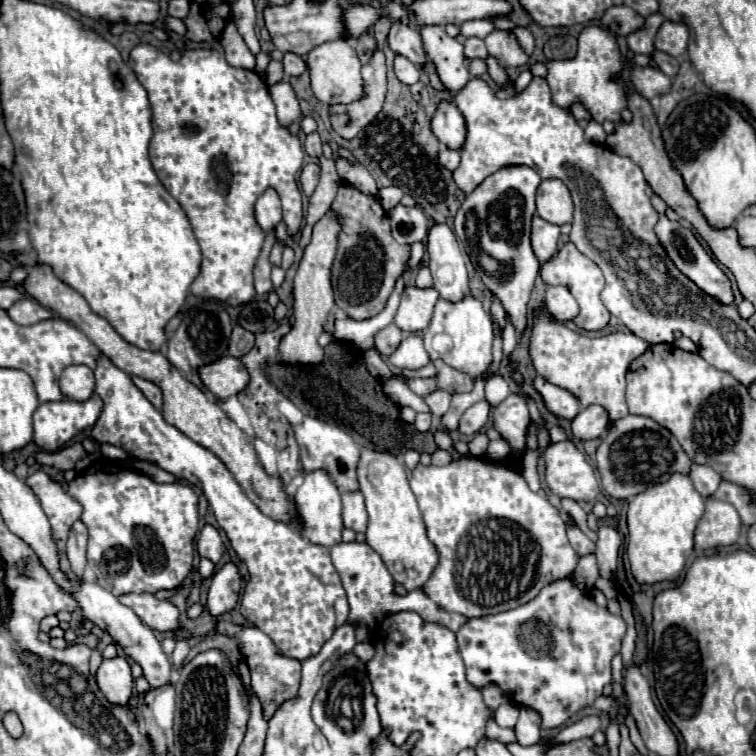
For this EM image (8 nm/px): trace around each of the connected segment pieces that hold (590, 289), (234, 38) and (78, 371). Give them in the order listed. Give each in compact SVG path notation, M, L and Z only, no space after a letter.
M566 242L562 246L562 250L558 250L556 256L552 256L552 260L548 260L542 266L540 274L542 274L544 284L560 284L560 286L566 286L570 290L570 294L576 298L576 302L580 306L580 312L578 312L574 324L578 328L588 330L588 332L598 332L598 330L604 330L608 326L610 312L606 310L606 306L600 300L600 292L604 288L604 276L602 276L600 268L596 266L596 262L592 262L590 258L586 258L584 254L580 254L572 242Z
M230 22L226 26L226 30L222 32L222 38L220 38L222 46L224 46L224 52L226 52L226 62L230 66L236 66L236 68L246 68L246 70L254 70L256 68L256 58L254 54L248 50L244 38L240 36L238 28L234 22Z
M72 364L60 376L60 390L66 398L84 402L94 392L94 372L88 366Z

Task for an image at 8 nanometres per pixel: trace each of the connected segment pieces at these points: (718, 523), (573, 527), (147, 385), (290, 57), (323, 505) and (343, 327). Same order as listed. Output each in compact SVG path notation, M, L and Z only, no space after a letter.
M708 498L704 516L696 528L694 542L698 550L730 546L738 540L740 532L742 532L742 520L736 508L728 502Z
M568 524L568 540L570 540L572 548L574 548L580 556L586 556L586 554L594 552L594 542L578 528L578 524Z
M134 376L134 378L132 378L132 382L134 382L142 392L144 392L144 396L152 402L152 406L154 406L156 410L160 410L160 408L162 408L162 394L160 394L158 386L154 386L152 382L142 380L142 378L138 378L138 376Z
M284 54L284 72L288 74L288 76L302 76L306 70L308 70L308 66L306 66L306 62L304 62L304 58L302 56L296 56L296 54Z
M316 470L316 472L308 472L304 474L304 482L302 486L296 490L294 496L296 508L298 508L298 516L302 518L304 524L300 524L300 534L310 540L312 544L320 544L320 546L334 546L340 544L342 538L342 500L340 500L340 490L336 488L332 476L326 470Z
M406 274L400 276L400 280L396 282L396 288L386 304L386 308L374 316L374 318L368 318L368 320L336 320L336 328L334 328L334 338L342 340L342 342L350 342L352 346L356 346L358 350L366 352L374 346L374 334L388 326L396 314L396 308L398 308L398 300L400 300L400 294L404 292L404 286L406 286Z

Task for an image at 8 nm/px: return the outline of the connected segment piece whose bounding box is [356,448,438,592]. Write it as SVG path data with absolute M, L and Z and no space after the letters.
M360 448L356 474L360 492L366 498L366 510L370 514L366 528L366 544L384 560L388 572L398 584L402 584L408 592L420 588L438 564L438 552L426 536L416 498L408 486L404 464L390 452Z

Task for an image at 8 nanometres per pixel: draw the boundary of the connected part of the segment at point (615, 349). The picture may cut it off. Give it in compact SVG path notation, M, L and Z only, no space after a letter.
M542 316L536 320L530 336L530 356L536 372L544 380L570 390L574 396L578 396L584 408L590 404L604 406L610 412L610 420L618 420L628 414L624 400L624 372L628 372L630 362L636 360L636 356L642 356L648 348L650 344L632 332L614 332L598 338L588 338Z

